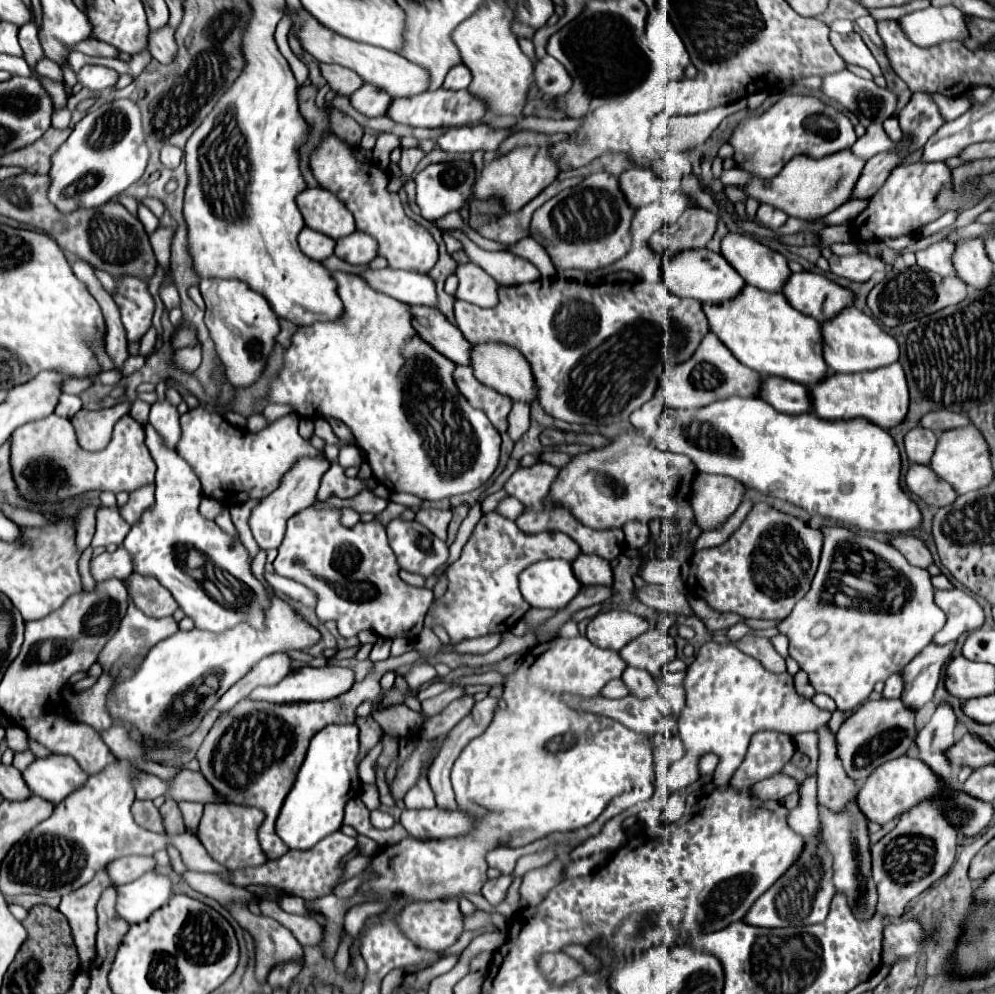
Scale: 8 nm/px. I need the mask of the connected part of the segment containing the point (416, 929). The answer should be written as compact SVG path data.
M458 900L410 904L400 912L398 922L408 938L428 950L446 950L464 932L464 916Z

